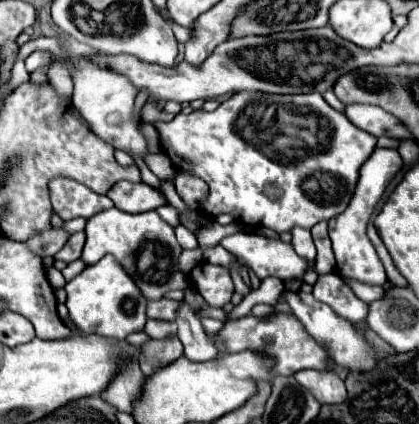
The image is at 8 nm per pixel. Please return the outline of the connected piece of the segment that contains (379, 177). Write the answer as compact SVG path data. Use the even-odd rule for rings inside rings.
M380 147L374 149L374 153L368 157L368 161L360 169L360 181L358 181L356 193L354 193L348 209L344 213L340 213L340 217L334 217L332 221L328 221L328 233L330 233L332 249L336 255L336 269L342 277L352 277L352 279L372 283L372 285L386 283L384 265L378 259L376 249L366 235L366 225L374 213L374 207L382 199L382 193L386 191L386 187L390 185L394 175L400 171L400 167L402 167L402 161L398 161L396 149L380 149Z

